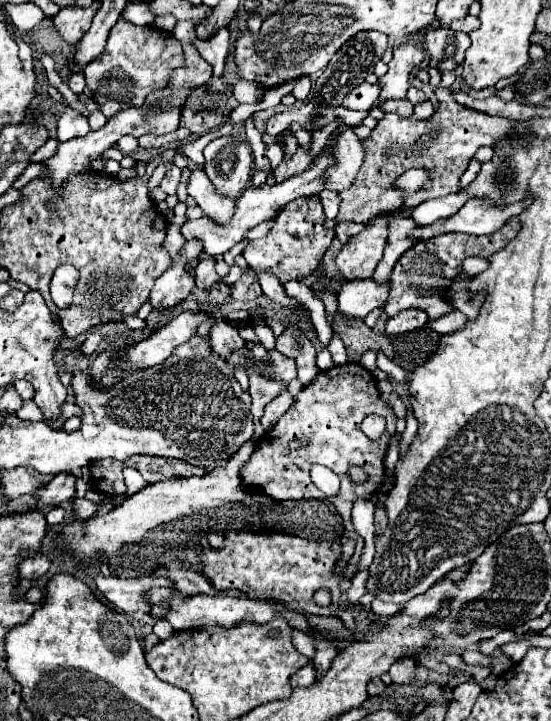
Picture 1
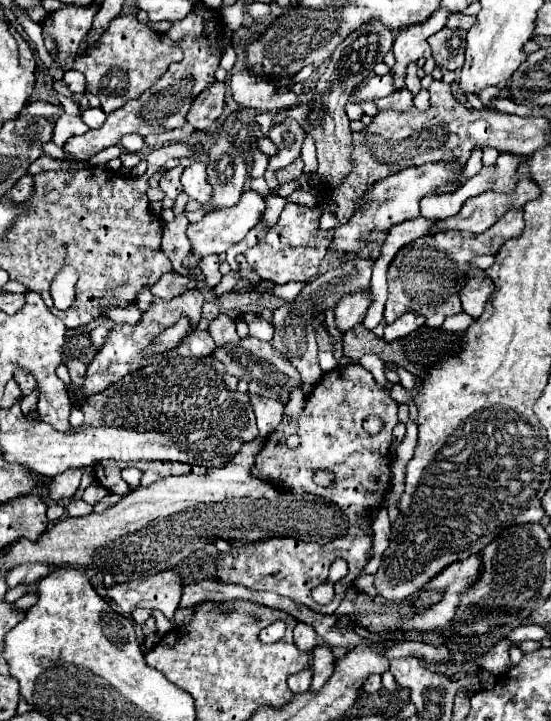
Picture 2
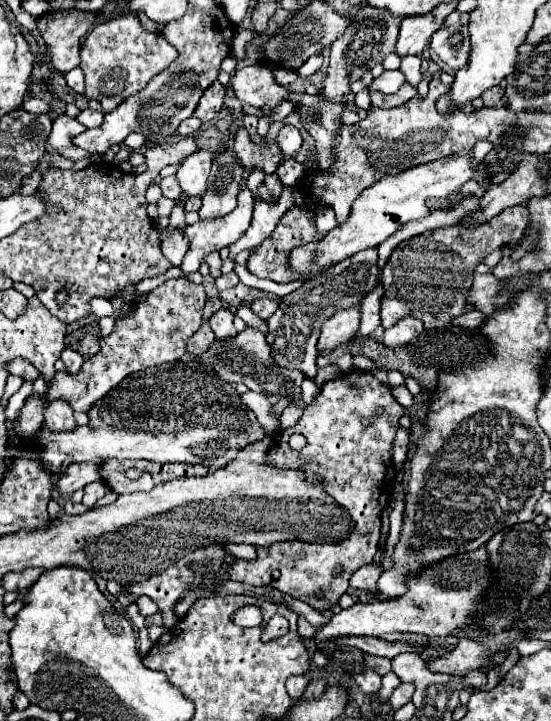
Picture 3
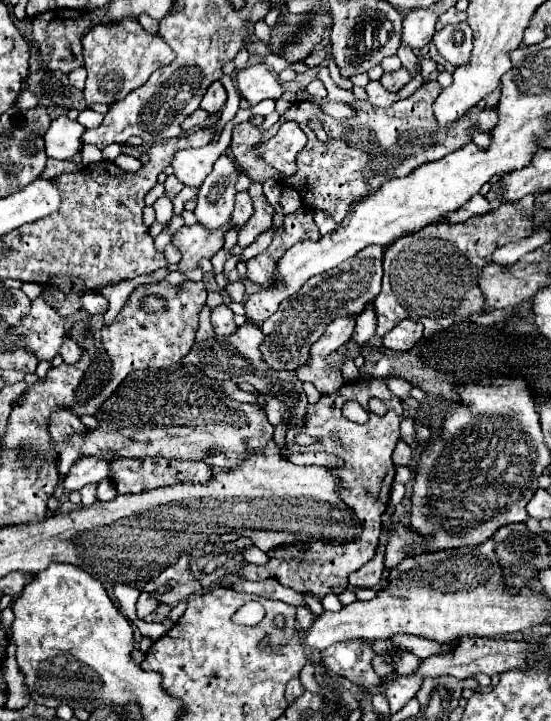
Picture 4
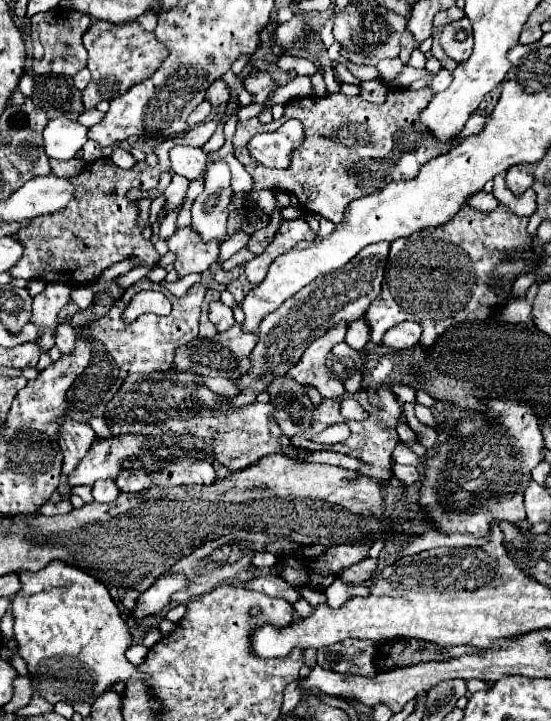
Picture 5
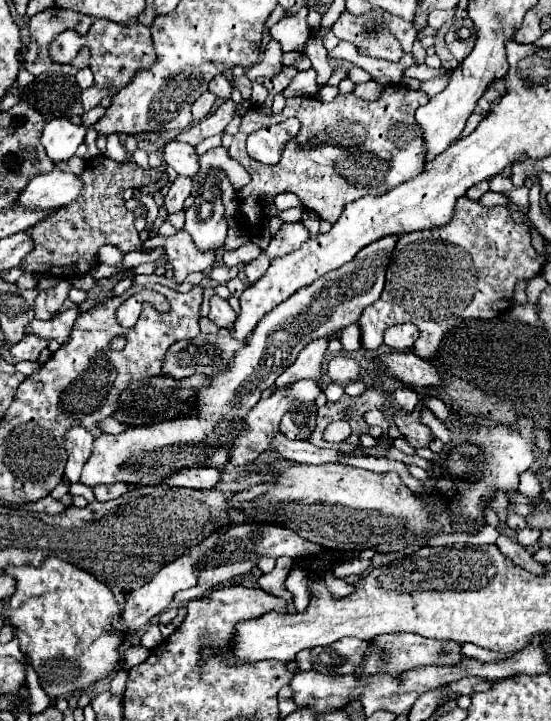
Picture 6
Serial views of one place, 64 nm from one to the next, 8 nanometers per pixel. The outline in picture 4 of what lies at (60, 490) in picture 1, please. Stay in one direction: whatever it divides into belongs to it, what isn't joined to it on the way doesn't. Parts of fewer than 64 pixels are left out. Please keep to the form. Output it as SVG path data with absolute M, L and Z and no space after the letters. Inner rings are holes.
M108 452L106 456L90 456L90 458L80 458L76 464L70 468L70 472L64 476L64 488L74 492L84 488L90 482L100 482L108 478L110 474L110 458L114 454Z

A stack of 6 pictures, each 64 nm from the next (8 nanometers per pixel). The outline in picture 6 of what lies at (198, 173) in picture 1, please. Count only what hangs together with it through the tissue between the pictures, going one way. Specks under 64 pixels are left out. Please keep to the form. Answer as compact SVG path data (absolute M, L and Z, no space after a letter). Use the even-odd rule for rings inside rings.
M170 142L170 144L166 144L166 146L160 148L160 154L168 162L168 166L172 166L176 170L176 174L180 174L180 176L190 176L192 178L200 170L196 150L190 144Z

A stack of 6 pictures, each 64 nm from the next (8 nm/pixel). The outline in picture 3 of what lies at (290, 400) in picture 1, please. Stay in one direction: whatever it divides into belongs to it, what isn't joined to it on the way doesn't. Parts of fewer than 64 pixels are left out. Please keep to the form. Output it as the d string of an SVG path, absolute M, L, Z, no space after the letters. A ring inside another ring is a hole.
M248 390L246 394L242 394L242 402L254 410L254 414L258 416L258 422L260 422L260 426L264 426L266 434L274 434L274 430L278 430L278 426L280 426L278 416L274 414L274 408L264 394Z

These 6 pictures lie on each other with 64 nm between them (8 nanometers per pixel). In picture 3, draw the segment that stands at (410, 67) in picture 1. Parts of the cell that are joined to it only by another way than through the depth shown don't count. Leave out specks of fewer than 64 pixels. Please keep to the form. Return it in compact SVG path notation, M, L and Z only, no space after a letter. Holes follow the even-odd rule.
M442 2L432 12L424 16L408 16L400 24L400 36L396 42L396 54L402 56L422 56L428 48L430 36L442 28L446 16L456 10L456 2Z

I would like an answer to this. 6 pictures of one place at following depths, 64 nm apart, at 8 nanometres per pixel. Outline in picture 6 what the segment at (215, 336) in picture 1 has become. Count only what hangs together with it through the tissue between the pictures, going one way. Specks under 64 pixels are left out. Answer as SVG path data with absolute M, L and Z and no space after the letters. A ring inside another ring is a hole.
M214 296L210 300L210 314L208 318L218 326L218 328L230 328L236 322L236 314L230 308L230 304L226 300L222 300L220 296Z

